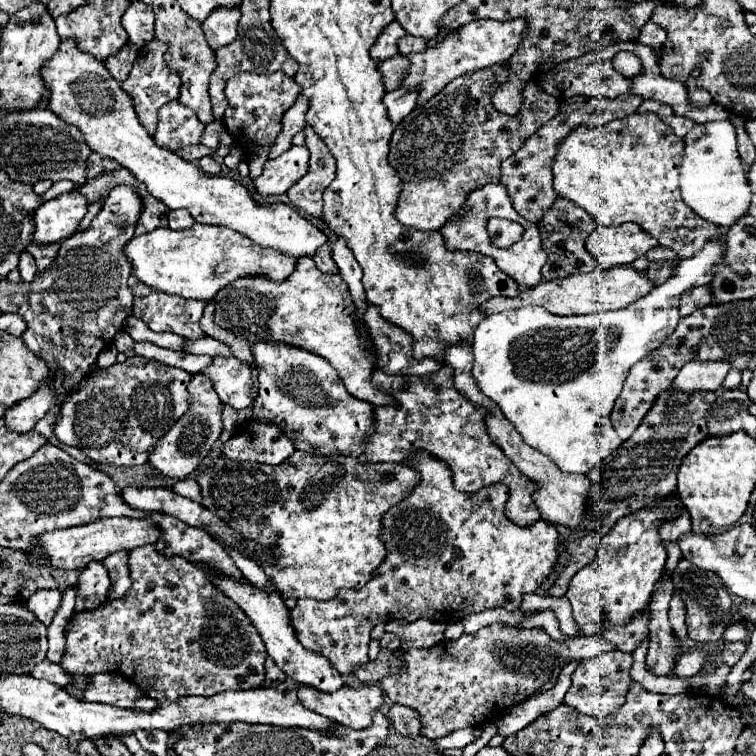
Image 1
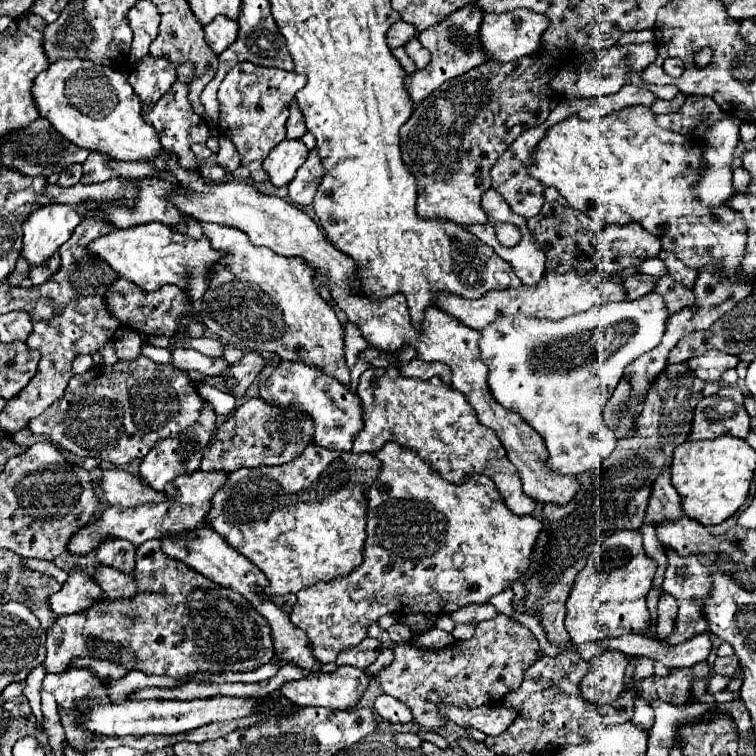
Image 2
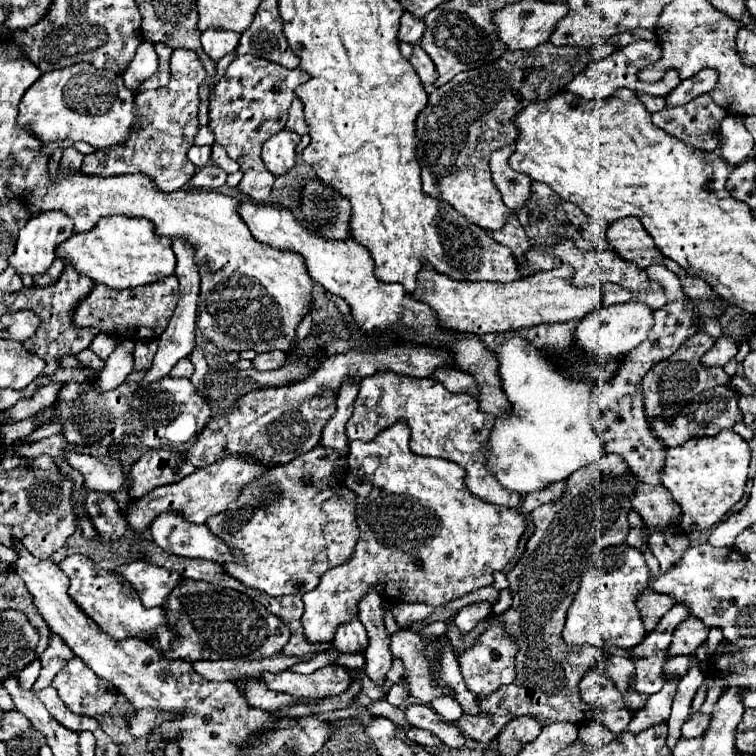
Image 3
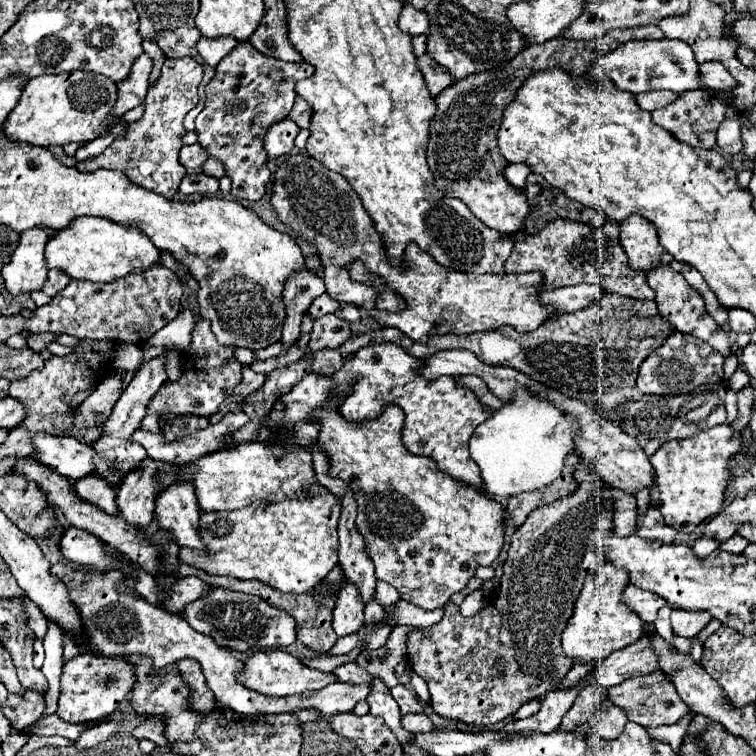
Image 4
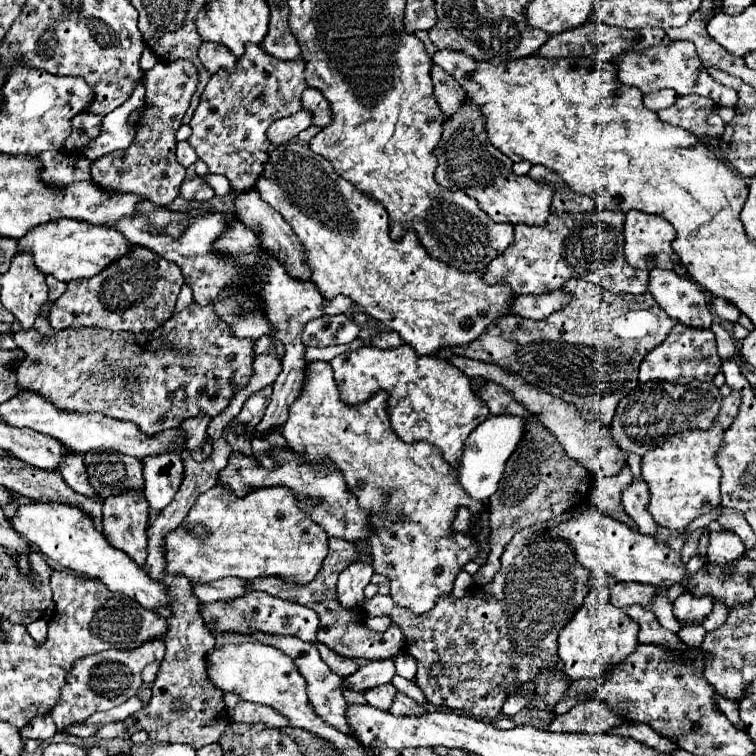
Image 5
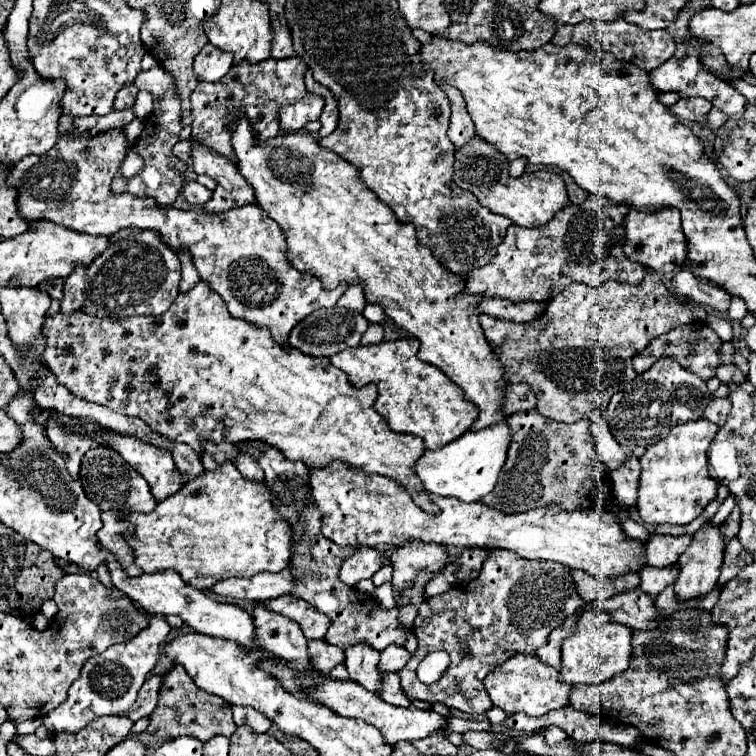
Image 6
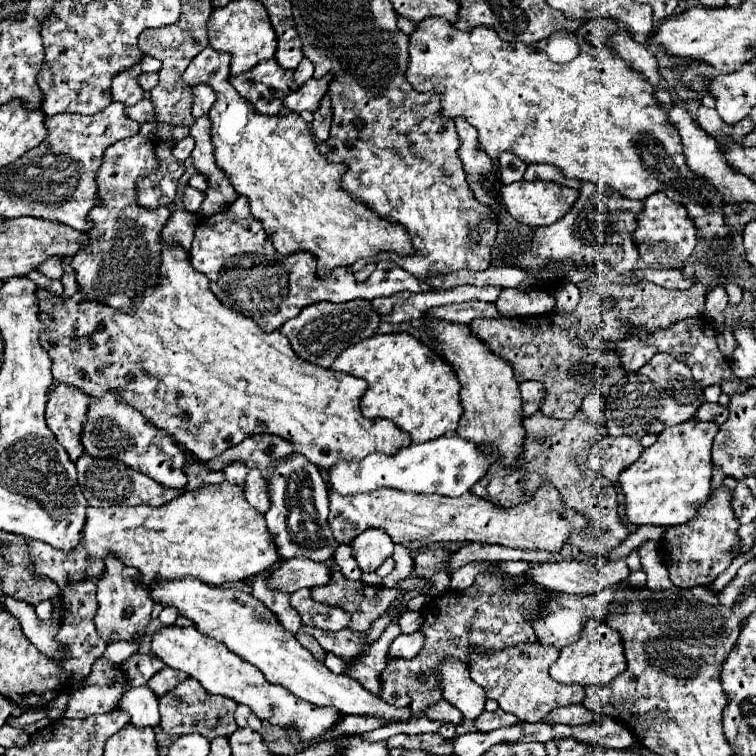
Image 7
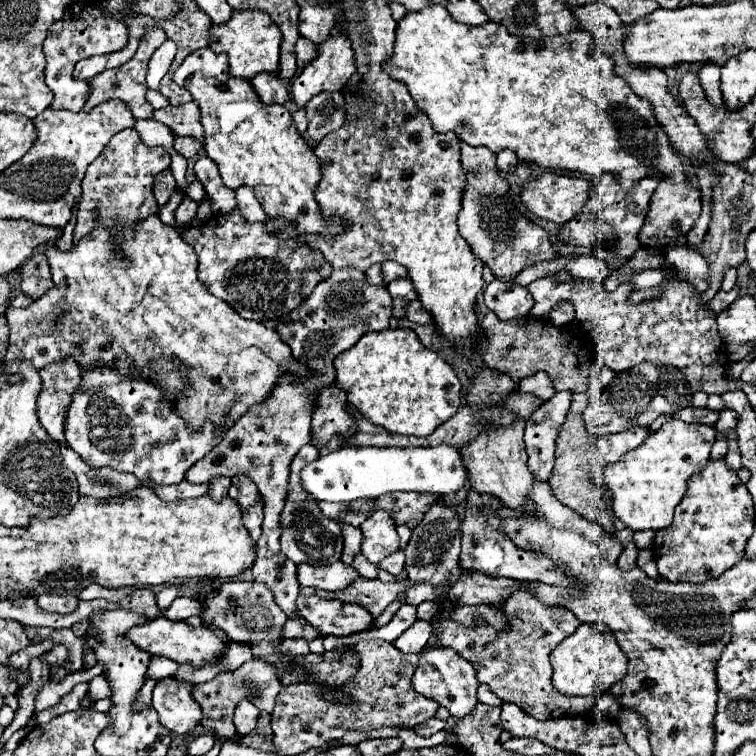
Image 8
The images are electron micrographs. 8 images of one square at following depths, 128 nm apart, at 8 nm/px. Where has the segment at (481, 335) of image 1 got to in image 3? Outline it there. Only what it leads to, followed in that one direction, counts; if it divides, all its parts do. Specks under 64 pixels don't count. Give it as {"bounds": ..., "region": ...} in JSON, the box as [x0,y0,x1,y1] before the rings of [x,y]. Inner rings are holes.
{"bounds":[480,300,652,496],"region":[[[630,300],[626,304],[614,304],[614,306],[602,306],[578,324],[576,340],[580,340],[580,348],[592,350],[598,360],[610,360],[628,354],[644,336],[648,334],[648,328],[652,326],[652,310],[646,304],[640,304],[636,300]],[[518,336],[500,344],[496,348],[496,356],[500,362],[498,372],[502,378],[502,388],[512,408],[496,418],[490,436],[480,446],[480,450],[488,472],[498,480],[500,486],[526,496],[530,492],[550,486],[552,482],[568,478],[574,470],[598,460],[604,454],[604,440],[600,440],[600,436],[592,432],[592,424],[588,420],[588,408],[592,404],[590,384],[576,384],[574,380],[564,380],[564,376],[560,376],[556,368],[552,368],[552,364],[548,364],[548,360],[540,356],[540,352],[530,348],[530,344]]]}

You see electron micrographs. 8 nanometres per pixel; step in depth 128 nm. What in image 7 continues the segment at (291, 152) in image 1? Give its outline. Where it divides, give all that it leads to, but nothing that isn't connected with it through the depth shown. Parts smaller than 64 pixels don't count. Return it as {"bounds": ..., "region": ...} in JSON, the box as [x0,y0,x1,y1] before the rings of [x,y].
{"bounds":[284,72,334,114],"region":[[[332,72],[324,74],[322,78],[314,78],[314,76],[312,76],[310,80],[306,80],[298,90],[294,90],[294,92],[284,100],[286,108],[292,110],[292,112],[296,112],[296,114],[300,114],[302,110],[314,112],[314,110],[318,108],[318,104],[320,104],[320,98],[328,92],[328,84],[332,82],[332,78],[334,78]]]}

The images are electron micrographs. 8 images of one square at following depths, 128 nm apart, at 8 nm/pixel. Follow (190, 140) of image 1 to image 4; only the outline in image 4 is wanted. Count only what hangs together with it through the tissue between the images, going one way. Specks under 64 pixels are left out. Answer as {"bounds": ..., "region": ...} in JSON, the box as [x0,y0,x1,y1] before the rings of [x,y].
{"bounds":[76,56,202,200],"region":[[[184,56],[180,60],[164,60],[162,74],[148,88],[144,100],[144,116],[138,122],[128,124],[128,132],[116,138],[100,156],[78,162],[76,168],[80,172],[94,172],[98,168],[120,170],[128,176],[128,180],[136,186],[162,194],[166,200],[178,192],[180,180],[186,176],[186,168],[178,162],[178,152],[182,148],[182,134],[186,132],[182,126],[184,116],[196,106],[198,102],[198,84],[202,80],[202,66]]]}

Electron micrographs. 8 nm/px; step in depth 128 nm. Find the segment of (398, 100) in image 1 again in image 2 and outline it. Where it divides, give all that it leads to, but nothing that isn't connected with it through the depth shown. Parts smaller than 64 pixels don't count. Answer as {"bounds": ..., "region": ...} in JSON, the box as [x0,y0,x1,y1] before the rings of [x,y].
{"bounds":[408,4,488,102],"region":[[[466,4],[464,8],[458,8],[452,14],[448,14],[440,24],[434,24],[434,26],[430,26],[430,28],[426,28],[418,34],[420,44],[426,50],[430,50],[432,60],[430,60],[428,68],[424,68],[420,72],[414,72],[408,78],[408,94],[412,96],[414,102],[420,102],[426,96],[430,96],[430,92],[434,92],[446,80],[450,80],[454,76],[460,76],[460,74],[472,70],[474,66],[484,64],[488,60],[488,52],[484,50],[484,46],[480,42],[480,36],[478,36],[482,18],[484,18],[482,8],[478,8],[476,4]]]}

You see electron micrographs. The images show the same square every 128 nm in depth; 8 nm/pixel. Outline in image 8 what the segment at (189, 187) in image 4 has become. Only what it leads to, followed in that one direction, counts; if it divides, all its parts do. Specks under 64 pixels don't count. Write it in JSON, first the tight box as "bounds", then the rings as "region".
{"bounds":[174,198,198,232],"region":[[[184,198],[182,204],[178,206],[178,210],[174,212],[174,220],[176,220],[176,226],[178,226],[180,232],[186,230],[186,226],[190,226],[190,222],[194,220],[194,216],[196,216],[196,208],[198,208],[198,204],[192,202],[190,198]]]}

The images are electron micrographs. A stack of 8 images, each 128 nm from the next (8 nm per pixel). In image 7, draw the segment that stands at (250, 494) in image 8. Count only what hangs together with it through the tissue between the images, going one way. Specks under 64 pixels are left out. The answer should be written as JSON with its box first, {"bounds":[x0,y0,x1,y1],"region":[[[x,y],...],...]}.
{"bounds":[224,464,248,486],"region":[[[232,464],[232,466],[228,466],[228,468],[224,470],[224,474],[226,474],[226,480],[228,480],[230,484],[242,486],[242,484],[244,484],[244,478],[246,478],[246,474],[248,474],[248,468],[246,468],[244,464]]]}

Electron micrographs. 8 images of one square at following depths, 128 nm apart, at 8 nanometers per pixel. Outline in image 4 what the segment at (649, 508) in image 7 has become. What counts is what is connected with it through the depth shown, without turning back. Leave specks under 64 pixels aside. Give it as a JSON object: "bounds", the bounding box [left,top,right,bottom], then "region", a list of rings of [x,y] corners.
{"bounds":[650,424,740,532],"region":[[[728,424],[700,432],[694,438],[670,440],[662,444],[650,458],[654,468],[654,484],[650,504],[660,510],[664,522],[680,532],[692,532],[700,522],[724,508],[724,488],[728,482],[728,456],[740,450],[740,436]]]}

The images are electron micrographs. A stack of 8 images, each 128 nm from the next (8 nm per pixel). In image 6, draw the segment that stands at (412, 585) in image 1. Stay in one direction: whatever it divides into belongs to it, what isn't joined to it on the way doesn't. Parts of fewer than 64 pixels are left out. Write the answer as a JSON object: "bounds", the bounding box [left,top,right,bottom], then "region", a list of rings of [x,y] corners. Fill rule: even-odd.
{"bounds":[44,280,448,602],"region":[[[200,280],[192,290],[188,292],[178,292],[176,300],[172,302],[172,306],[160,314],[160,316],[140,316],[140,318],[94,318],[86,312],[58,312],[56,316],[48,316],[48,320],[44,322],[44,334],[46,334],[46,348],[44,348],[44,362],[48,364],[48,370],[58,378],[58,382],[62,386],[66,386],[72,394],[88,400],[88,402],[96,402],[96,404],[104,404],[108,408],[112,408],[114,412],[126,414],[126,416],[138,416],[142,418],[152,430],[156,430],[158,434],[164,434],[176,442],[186,442],[188,446],[192,446],[192,450],[196,454],[202,454],[202,442],[230,442],[230,444],[240,444],[246,440],[262,440],[274,448],[280,448],[284,452],[284,456],[288,460],[302,460],[304,464],[312,466],[312,468],[326,468],[328,464],[332,464],[334,460],[338,462],[346,462],[352,468],[358,468],[364,474],[380,474],[380,476],[388,476],[392,480],[396,480],[400,486],[404,486],[410,496],[414,498],[416,506],[424,508],[426,512],[436,512],[436,506],[432,504],[432,500],[426,496],[420,480],[416,480],[416,476],[412,476],[412,464],[416,464],[416,460],[420,458],[420,452],[424,452],[424,442],[414,436],[414,434],[398,434],[394,432],[388,422],[372,408],[374,400],[376,400],[376,384],[366,384],[362,388],[356,388],[354,384],[350,384],[348,376],[334,368],[330,364],[328,358],[314,358],[314,356],[306,356],[300,350],[292,348],[292,346],[282,346],[276,344],[268,332],[268,328],[264,326],[256,326],[250,324],[246,320],[234,318],[226,308],[224,302],[220,300],[220,296],[216,296],[216,292],[212,292],[208,288],[206,280]],[[406,544],[404,548],[392,552],[390,562],[394,566],[392,584],[396,588],[396,602],[408,602],[406,598],[402,598],[402,590],[412,584],[412,578],[420,568],[436,572],[448,564],[446,556],[446,548],[440,544]]]}

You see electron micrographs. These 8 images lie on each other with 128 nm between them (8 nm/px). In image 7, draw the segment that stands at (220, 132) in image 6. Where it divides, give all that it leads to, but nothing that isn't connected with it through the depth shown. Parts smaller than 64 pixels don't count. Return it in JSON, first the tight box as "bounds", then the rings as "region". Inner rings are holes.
{"bounds":[192,60,298,116],"region":[[[268,60],[268,64],[256,64],[256,68],[244,72],[244,76],[230,76],[230,80],[240,96],[254,104],[256,112],[274,116],[280,112],[284,98],[298,88],[292,74],[294,72],[284,72],[276,60]],[[198,84],[194,88],[194,102],[192,102],[192,116],[202,116],[208,114],[208,108],[214,104],[216,94],[210,92],[210,88],[206,84]]]}

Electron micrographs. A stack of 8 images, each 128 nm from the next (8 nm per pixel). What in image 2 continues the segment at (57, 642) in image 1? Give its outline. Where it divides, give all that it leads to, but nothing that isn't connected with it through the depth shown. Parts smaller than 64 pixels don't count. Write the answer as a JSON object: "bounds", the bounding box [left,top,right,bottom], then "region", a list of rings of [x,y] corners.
{"bounds":[24,666,46,730],"region":[[[37,666],[29,673],[26,679],[26,688],[24,689],[24,695],[28,699],[32,712],[36,717],[36,726],[40,730],[44,730],[40,689],[45,675],[46,670],[44,666]]]}

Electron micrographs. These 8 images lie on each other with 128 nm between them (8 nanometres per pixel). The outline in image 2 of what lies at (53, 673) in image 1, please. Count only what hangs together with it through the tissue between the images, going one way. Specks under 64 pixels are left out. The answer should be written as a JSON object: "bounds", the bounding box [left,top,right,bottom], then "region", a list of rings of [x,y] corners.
{"bounds":[44,668,102,708],"region":[[[68,668],[68,672],[46,674],[44,688],[54,694],[58,706],[78,708],[78,704],[98,688],[102,680],[90,668]]]}

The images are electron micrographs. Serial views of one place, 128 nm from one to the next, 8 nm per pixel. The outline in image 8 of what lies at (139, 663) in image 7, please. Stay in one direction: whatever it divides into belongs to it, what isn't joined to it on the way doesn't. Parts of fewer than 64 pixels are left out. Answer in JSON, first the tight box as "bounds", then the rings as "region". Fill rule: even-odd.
{"bounds":[88,656,180,700],"region":[[[152,656],[148,676],[154,676],[156,680],[162,680],[162,678],[174,674],[178,670],[178,666],[180,664],[176,660],[170,660],[170,658],[164,658],[164,656]],[[96,676],[94,680],[90,680],[88,682],[88,696],[92,700],[108,698],[108,680],[104,680],[104,676]]]}

